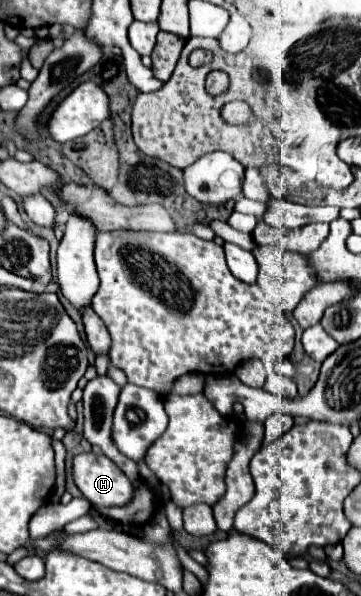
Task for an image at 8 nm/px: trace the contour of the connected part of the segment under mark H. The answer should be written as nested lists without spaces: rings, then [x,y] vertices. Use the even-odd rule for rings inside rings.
[[[91,452],[75,456],[73,478],[93,506],[127,506],[133,500],[133,482],[107,456],[95,456]]]

